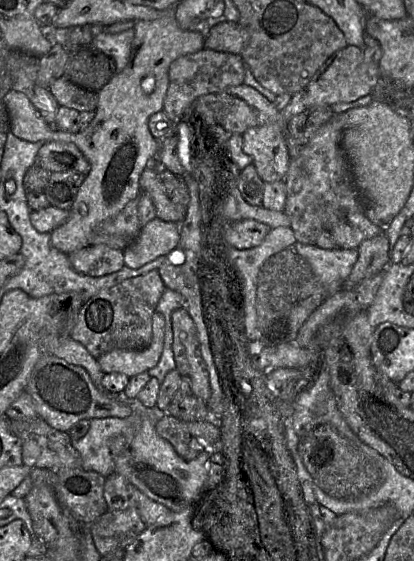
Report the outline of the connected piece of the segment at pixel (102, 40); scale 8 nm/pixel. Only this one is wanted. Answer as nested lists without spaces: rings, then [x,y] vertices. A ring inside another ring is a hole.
[[[128,29],[117,34],[101,32],[94,37],[94,46],[114,58],[116,73],[120,73],[129,60],[134,36],[134,29]]]

